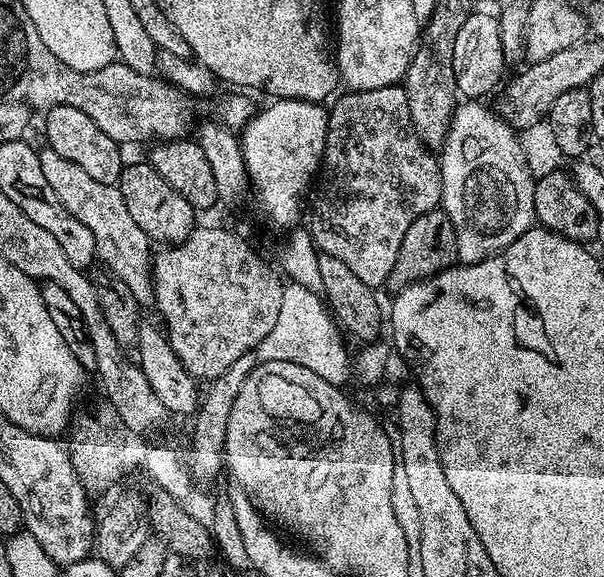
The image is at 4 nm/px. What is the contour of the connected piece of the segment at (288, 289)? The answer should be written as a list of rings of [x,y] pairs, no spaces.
[[[295,283],[285,284],[282,291],[282,307],[278,310],[278,319],[266,339],[254,350],[260,361],[289,361],[298,363],[314,375],[322,375],[337,387],[343,386],[344,380],[350,377],[350,353],[340,338],[342,329],[334,320],[321,294],[311,293],[306,287]]]

